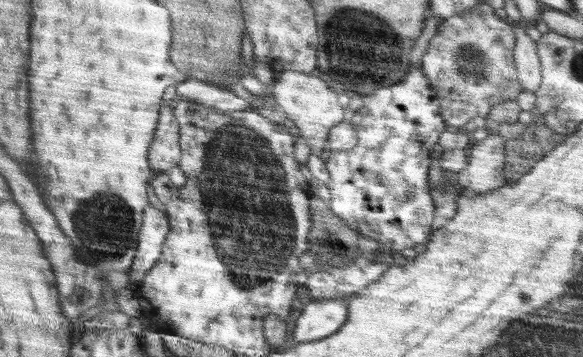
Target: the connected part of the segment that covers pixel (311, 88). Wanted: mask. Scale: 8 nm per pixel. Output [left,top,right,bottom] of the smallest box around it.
[272,71,344,156]

